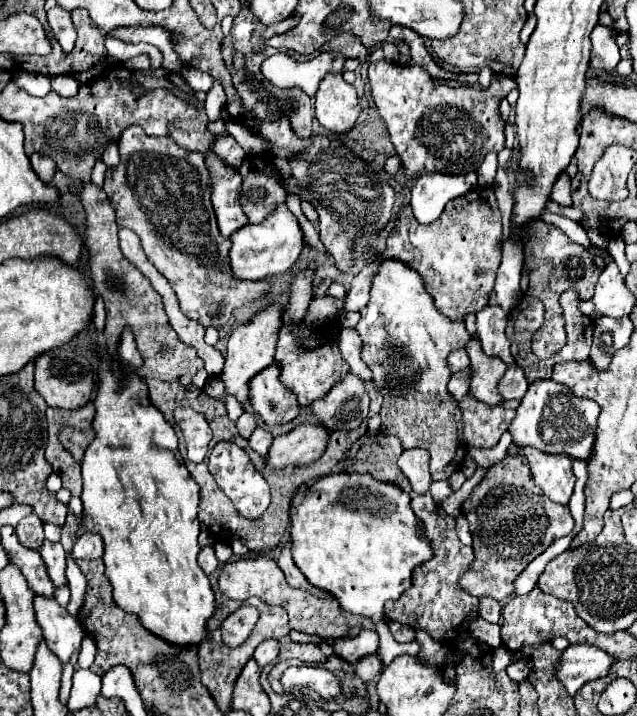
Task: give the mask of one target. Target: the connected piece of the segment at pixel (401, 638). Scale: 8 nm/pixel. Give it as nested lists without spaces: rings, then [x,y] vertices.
[[[390,622],[389,629],[394,639],[399,643],[408,643],[416,640],[415,630],[408,625]]]

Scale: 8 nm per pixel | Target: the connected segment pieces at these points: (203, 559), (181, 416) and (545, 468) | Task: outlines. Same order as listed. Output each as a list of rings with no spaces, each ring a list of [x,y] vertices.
[[[208,545],[208,547],[202,547],[200,555],[198,555],[198,565],[206,571],[206,575],[210,575],[212,571],[216,571],[218,567],[218,559],[214,555],[214,547]]]
[[[174,411],[174,421],[178,423],[178,427],[184,433],[188,461],[202,463],[202,459],[208,451],[208,443],[212,439],[206,419],[196,411]]]
[[[526,447],[524,455],[530,463],[534,483],[554,503],[568,505],[574,491],[574,481],[576,481],[570,459],[566,455],[544,455],[532,447]]]

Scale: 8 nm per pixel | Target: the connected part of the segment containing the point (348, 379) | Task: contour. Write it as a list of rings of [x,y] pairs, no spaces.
[[[348,373],[322,399],[312,403],[312,411],[330,431],[352,431],[358,429],[368,417],[368,403],[370,397],[366,393],[364,381]]]

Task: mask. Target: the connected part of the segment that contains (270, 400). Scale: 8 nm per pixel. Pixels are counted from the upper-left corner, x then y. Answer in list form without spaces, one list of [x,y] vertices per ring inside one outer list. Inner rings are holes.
[[[270,365],[250,381],[250,405],[266,425],[284,425],[300,413],[296,395],[280,383],[278,375],[278,365]]]

